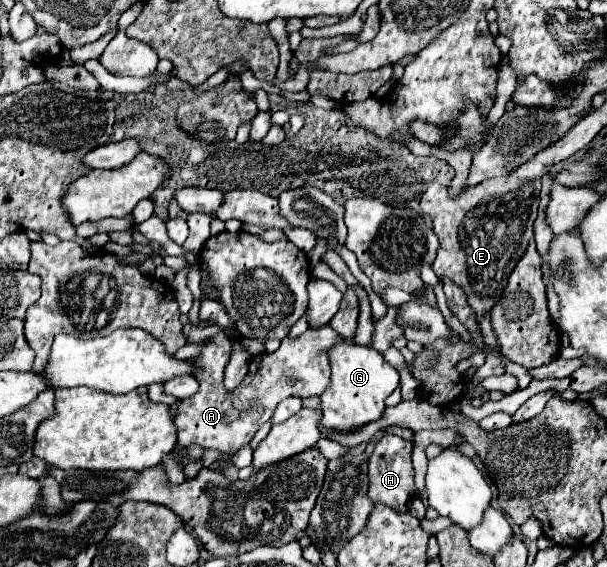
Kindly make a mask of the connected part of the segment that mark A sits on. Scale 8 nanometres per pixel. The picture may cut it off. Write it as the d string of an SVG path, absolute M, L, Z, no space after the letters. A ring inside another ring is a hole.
M328 325L308 329L294 339L286 337L274 353L264 353L258 359L252 357L248 375L244 377L240 387L228 393L224 389L223 376L231 353L231 342L223 333L213 336L212 347L208 343L194 359L202 367L202 371L194 375L200 381L198 393L177 402L178 415L174 419L174 425L178 427L178 445L198 443L206 449L236 453L240 447L252 441L258 427L272 417L276 405L284 397L314 397L322 395L330 387L328 351L338 341L342 341L342 337L338 337Z

